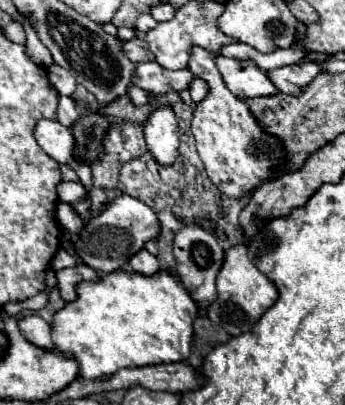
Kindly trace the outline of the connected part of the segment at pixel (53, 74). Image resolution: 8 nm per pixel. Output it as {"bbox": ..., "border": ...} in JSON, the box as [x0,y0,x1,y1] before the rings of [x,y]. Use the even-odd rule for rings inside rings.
{"bbox":[48,64,76,96],"border":[[[52,64],[52,66],[48,66],[48,78],[50,78],[52,86],[54,86],[62,96],[72,96],[72,94],[74,94],[74,90],[76,90],[76,80],[74,80],[74,76],[72,76],[68,70]]]}

